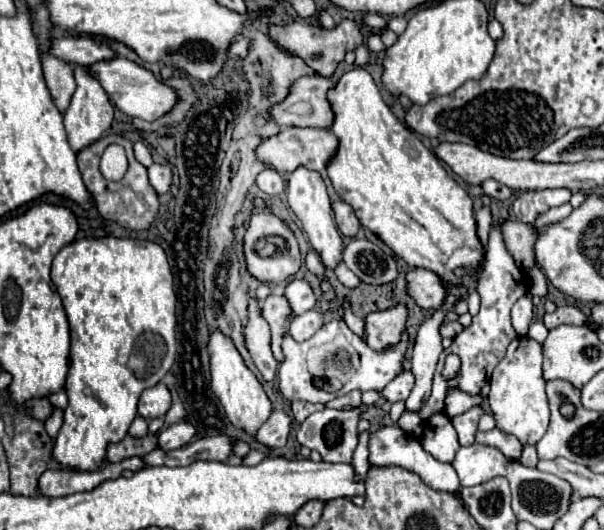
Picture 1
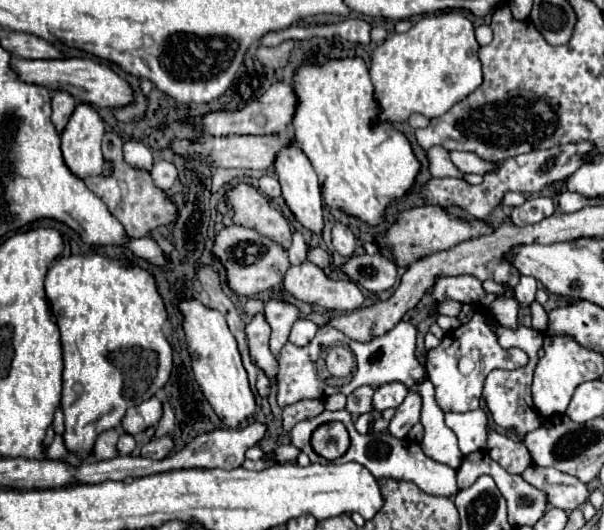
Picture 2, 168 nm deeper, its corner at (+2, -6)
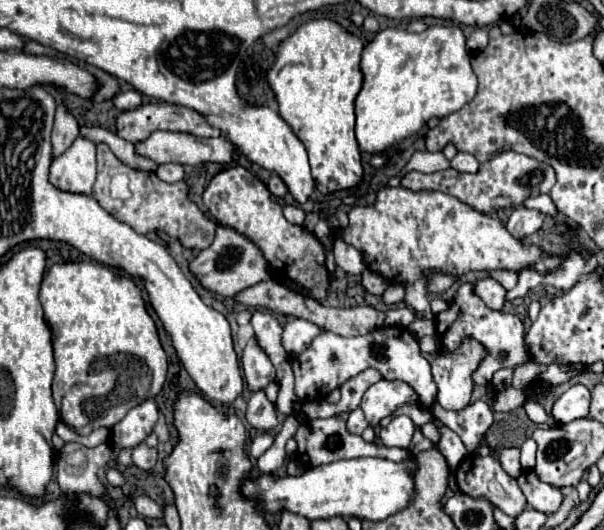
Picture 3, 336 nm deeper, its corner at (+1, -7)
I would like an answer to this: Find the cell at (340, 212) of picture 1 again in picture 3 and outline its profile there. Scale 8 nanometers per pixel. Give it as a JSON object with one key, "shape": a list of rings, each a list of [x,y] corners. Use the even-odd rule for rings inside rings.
{"shape":[[[336,238],[334,242],[334,260],[346,274],[362,274],[366,268],[360,252],[354,246],[342,242],[342,238]]]}

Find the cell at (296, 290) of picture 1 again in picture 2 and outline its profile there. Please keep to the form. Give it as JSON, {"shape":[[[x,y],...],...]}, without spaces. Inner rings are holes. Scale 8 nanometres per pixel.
{"shape":[[[269,299],[265,303],[265,319],[271,325],[271,351],[273,355],[279,355],[279,349],[287,343],[293,323],[299,319],[299,309],[283,299]]]}

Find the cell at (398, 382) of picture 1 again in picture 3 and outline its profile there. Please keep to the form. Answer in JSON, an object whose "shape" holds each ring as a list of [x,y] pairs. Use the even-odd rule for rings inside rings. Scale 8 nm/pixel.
{"shape":[[[378,380],[366,390],[360,408],[364,410],[368,424],[376,428],[382,418],[390,416],[402,404],[418,404],[414,388],[400,380]]]}

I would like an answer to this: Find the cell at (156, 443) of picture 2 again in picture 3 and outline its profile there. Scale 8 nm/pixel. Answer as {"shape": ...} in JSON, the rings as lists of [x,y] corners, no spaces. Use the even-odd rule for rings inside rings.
{"shape":[[[144,442],[138,444],[138,446],[132,450],[132,462],[134,462],[140,470],[152,470],[154,464],[156,464],[156,460],[158,460],[156,448],[146,446]]]}

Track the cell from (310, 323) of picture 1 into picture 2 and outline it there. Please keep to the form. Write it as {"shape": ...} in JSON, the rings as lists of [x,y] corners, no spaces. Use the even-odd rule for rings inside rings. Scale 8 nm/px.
{"shape":[[[297,319],[297,323],[291,329],[289,341],[293,345],[297,345],[297,347],[303,347],[303,345],[307,345],[313,339],[313,335],[317,333],[317,329],[319,327],[313,321],[309,321],[309,319]]]}

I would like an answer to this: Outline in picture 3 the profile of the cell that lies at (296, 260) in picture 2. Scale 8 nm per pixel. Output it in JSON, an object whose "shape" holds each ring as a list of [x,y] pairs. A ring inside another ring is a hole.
{"shape":[[[288,204],[288,206],[284,206],[284,216],[286,216],[286,220],[290,220],[292,224],[304,224],[304,210],[300,208],[300,206],[292,206],[292,204]]]}

